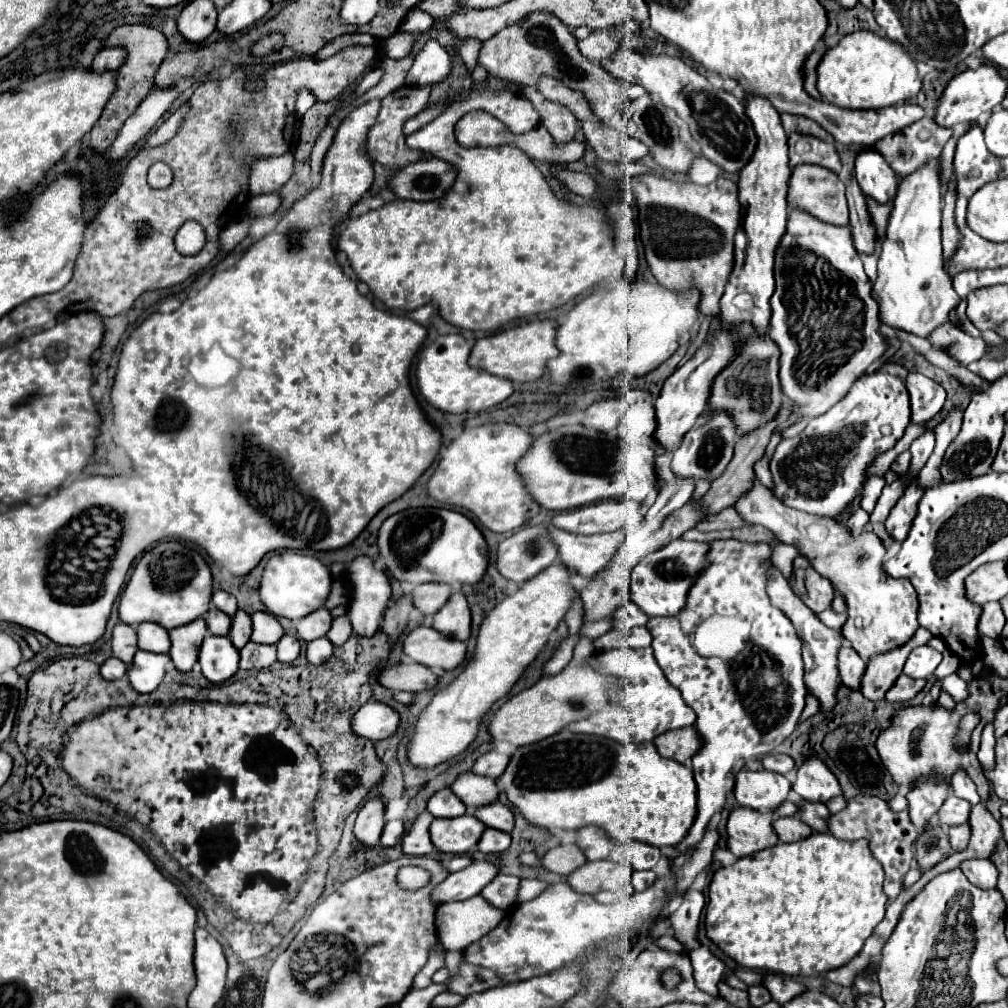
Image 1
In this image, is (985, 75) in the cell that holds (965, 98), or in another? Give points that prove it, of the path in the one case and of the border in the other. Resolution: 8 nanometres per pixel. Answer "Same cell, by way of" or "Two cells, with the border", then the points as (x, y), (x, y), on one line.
Same cell, by way of (964, 89)

